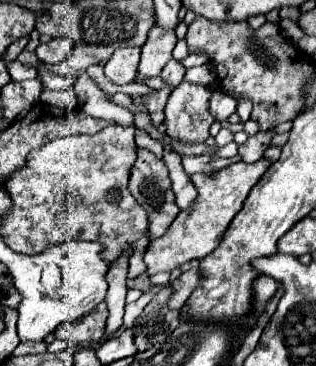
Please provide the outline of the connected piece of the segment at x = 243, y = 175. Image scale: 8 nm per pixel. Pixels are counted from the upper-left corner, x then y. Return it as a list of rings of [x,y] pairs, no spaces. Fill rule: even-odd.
[[[263,158],[259,164],[243,164],[235,162],[223,170],[217,172],[215,178],[195,174],[191,176],[191,182],[197,188],[197,198],[193,204],[185,210],[179,212],[175,222],[169,226],[169,230],[155,238],[149,248],[147,248],[147,274],[159,274],[159,272],[171,272],[173,268],[191,262],[191,260],[201,260],[207,254],[211,254],[217,246],[219,240],[223,238],[229,222],[235,218],[235,214],[241,210],[249,190],[259,182],[259,178],[267,172],[269,162]]]

